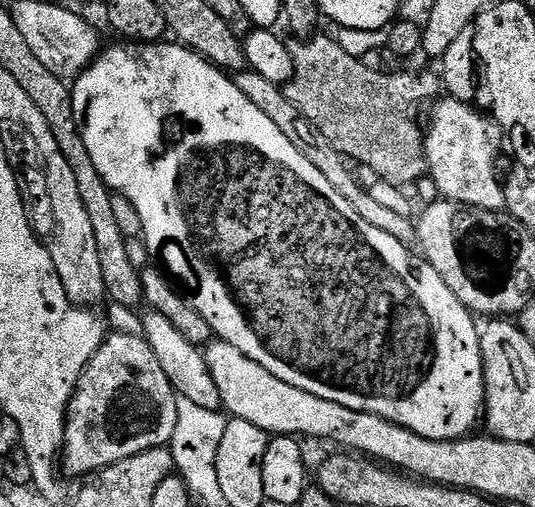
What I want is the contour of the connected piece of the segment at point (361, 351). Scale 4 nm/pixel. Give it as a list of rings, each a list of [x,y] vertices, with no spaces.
[[[167,42],[114,43],[118,44],[112,45],[111,48],[103,47],[92,63],[76,77],[72,84],[72,106],[78,119],[78,127],[82,130],[84,146],[88,146],[88,154],[92,154],[92,162],[96,166],[96,170],[100,170],[100,178],[104,178],[111,193],[128,198],[128,202],[132,202],[132,206],[136,206],[136,214],[140,214],[142,223],[141,239],[146,242],[146,249],[151,261],[156,265],[158,271],[163,272],[170,279],[170,283],[181,292],[184,299],[206,319],[211,333],[217,339],[236,346],[236,350],[240,350],[240,354],[252,358],[252,362],[260,362],[260,366],[264,366],[264,370],[268,370],[268,374],[288,382],[288,386],[299,388],[308,394],[316,394],[316,398],[324,398],[328,402],[340,402],[340,406],[348,406],[348,410],[360,410],[374,414],[390,423],[406,427],[413,434],[418,434],[422,438],[460,440],[463,437],[469,437],[475,431],[473,430],[474,423],[477,420],[479,423],[480,417],[483,415],[486,402],[486,379],[482,369],[482,337],[479,325],[477,323],[474,325],[475,317],[470,309],[458,301],[456,294],[452,294],[452,290],[448,290],[444,278],[440,278],[440,274],[436,270],[432,270],[432,266],[422,259],[421,255],[414,253],[413,256],[407,245],[396,242],[396,238],[392,238],[392,234],[384,234],[384,230],[376,230],[376,226],[364,222],[364,218],[360,218],[360,214],[356,214],[356,210],[352,210],[352,206],[348,206],[348,202],[344,202],[344,198],[340,198],[340,194],[336,194],[336,190],[328,182],[328,178],[324,178],[324,174],[320,174],[320,170],[316,170],[316,166],[312,166],[312,162],[308,162],[308,158],[304,158],[304,154],[300,154],[300,150],[296,150],[296,146],[292,146],[292,142],[288,142],[287,136],[280,131],[280,126],[276,126],[276,122],[272,122],[272,118],[268,118],[268,114],[264,114],[264,110],[259,110],[251,100],[244,98],[237,83],[221,68],[217,68],[215,64],[205,60],[198,52],[193,52],[190,48],[185,48],[183,44],[177,42],[169,42],[170,44],[166,44]]]

